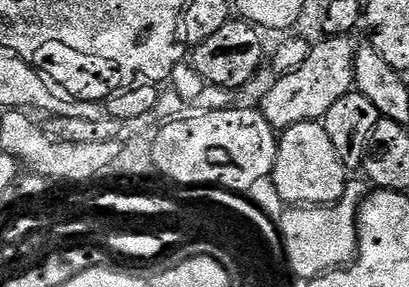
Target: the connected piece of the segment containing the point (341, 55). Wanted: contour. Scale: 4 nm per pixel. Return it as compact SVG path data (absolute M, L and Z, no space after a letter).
M334 36L321 41L321 44L313 43L312 52L300 68L279 77L277 84L265 94L264 101L258 104L259 111L263 112L273 128L283 130L298 122L323 121L330 106L334 106L334 102L338 102L347 92L353 91L357 41L352 36Z

